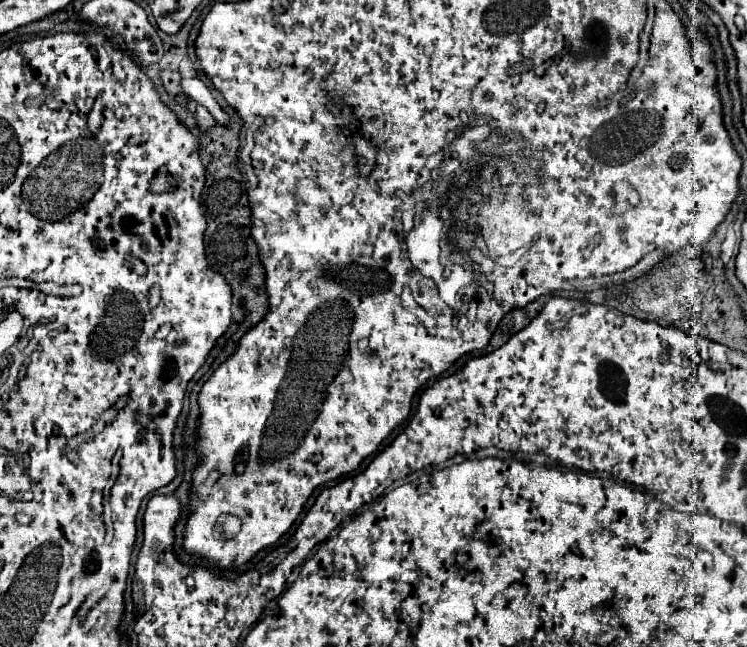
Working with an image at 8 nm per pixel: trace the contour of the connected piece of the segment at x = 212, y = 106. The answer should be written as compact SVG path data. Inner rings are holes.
M181 78L181 88L187 96L191 96L191 100L195 100L199 106L205 106L219 124L227 124L229 122L229 116L221 110L221 106L217 104L217 100L211 96L209 88L197 80L197 78Z

